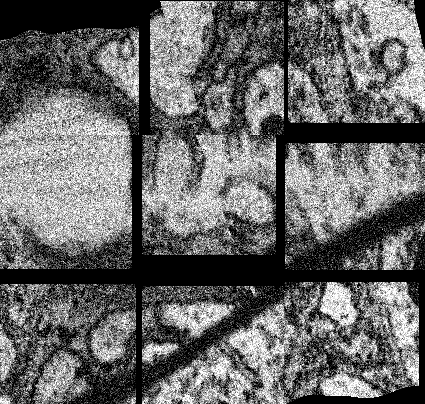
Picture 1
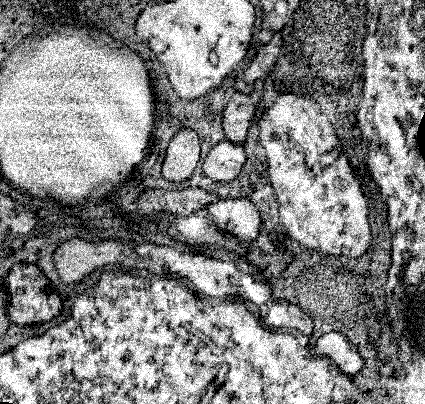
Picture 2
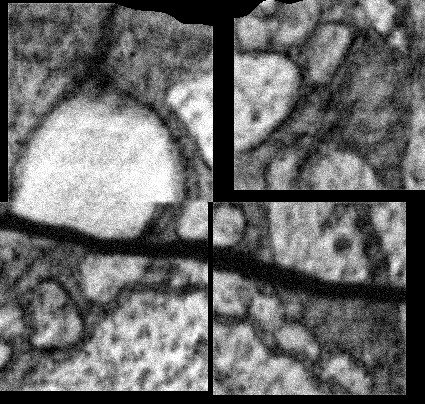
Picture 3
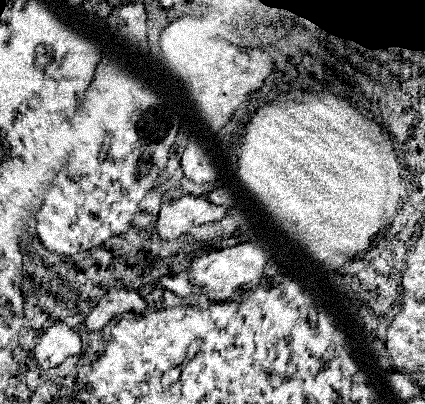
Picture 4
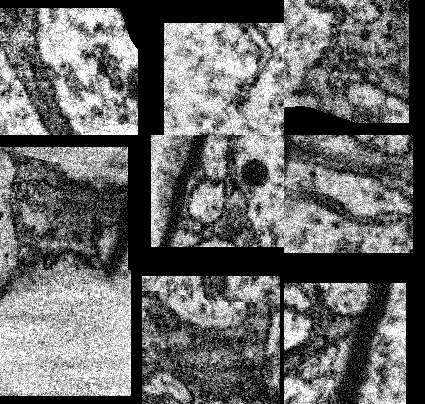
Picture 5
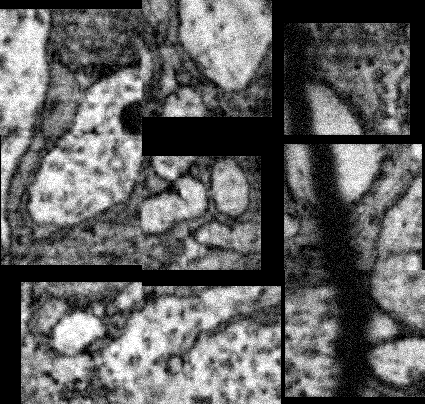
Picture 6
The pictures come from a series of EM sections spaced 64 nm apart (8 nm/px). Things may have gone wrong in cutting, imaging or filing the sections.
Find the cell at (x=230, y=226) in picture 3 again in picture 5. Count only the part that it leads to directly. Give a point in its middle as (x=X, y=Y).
(x=208, y=202)

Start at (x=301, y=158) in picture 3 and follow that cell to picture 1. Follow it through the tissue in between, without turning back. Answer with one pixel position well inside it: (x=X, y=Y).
(x=219, y=104)

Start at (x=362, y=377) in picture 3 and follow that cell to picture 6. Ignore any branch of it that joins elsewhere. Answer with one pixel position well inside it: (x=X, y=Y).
(x=70, y=336)

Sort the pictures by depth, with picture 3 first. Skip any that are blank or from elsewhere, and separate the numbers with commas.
3, 2, 5, 6, 4, 1

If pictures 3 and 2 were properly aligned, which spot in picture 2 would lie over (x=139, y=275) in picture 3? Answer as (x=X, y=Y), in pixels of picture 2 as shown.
(x=120, y=261)

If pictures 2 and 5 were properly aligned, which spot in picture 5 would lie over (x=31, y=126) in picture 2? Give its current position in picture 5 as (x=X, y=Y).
(x=37, y=361)

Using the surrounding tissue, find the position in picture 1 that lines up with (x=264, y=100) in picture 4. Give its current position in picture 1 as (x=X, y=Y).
(x=112, y=99)

